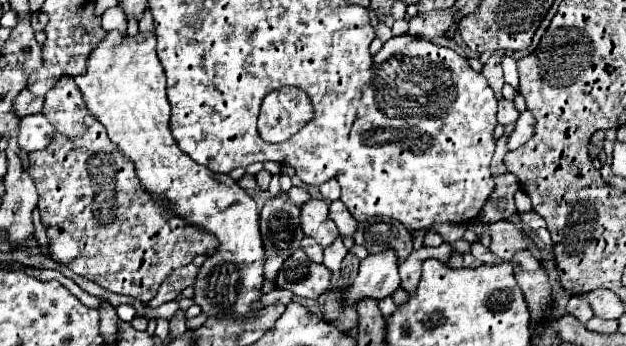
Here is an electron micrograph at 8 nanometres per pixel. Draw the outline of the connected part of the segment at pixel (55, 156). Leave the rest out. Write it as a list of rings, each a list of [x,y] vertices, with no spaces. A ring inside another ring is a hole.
[[[63,75],[57,85],[45,95],[43,111],[49,123],[55,127],[55,135],[49,147],[29,153],[29,175],[35,181],[39,193],[39,211],[49,237],[49,257],[57,263],[67,265],[75,275],[83,275],[95,281],[99,287],[129,295],[143,303],[149,303],[161,281],[173,271],[193,261],[195,255],[211,255],[217,247],[217,239],[193,225],[185,225],[177,215],[163,209],[159,201],[153,201],[139,185],[133,163],[109,141],[105,127],[89,113],[81,99],[81,91],[73,77]],[[97,211],[125,211],[113,221],[101,221]]]

